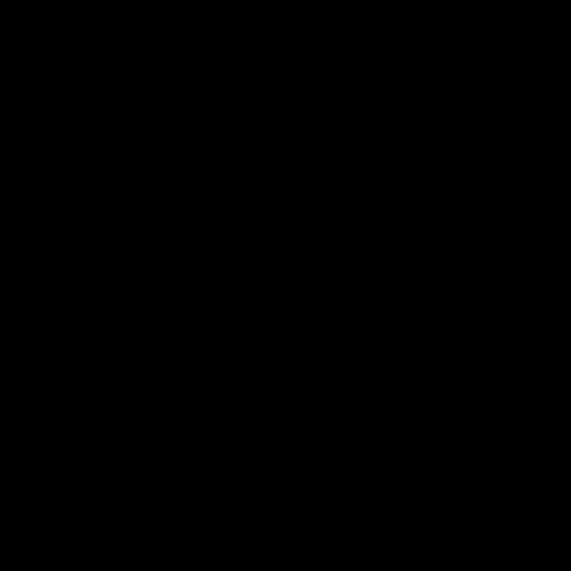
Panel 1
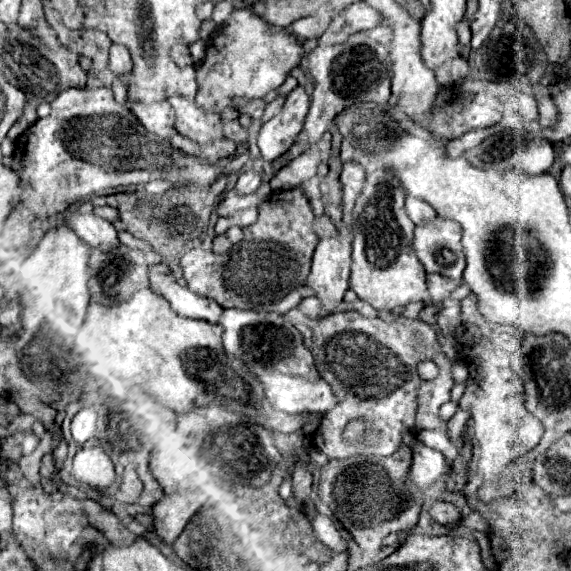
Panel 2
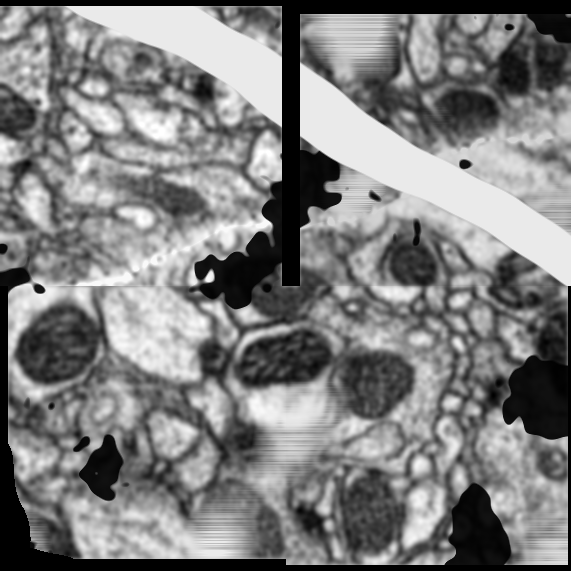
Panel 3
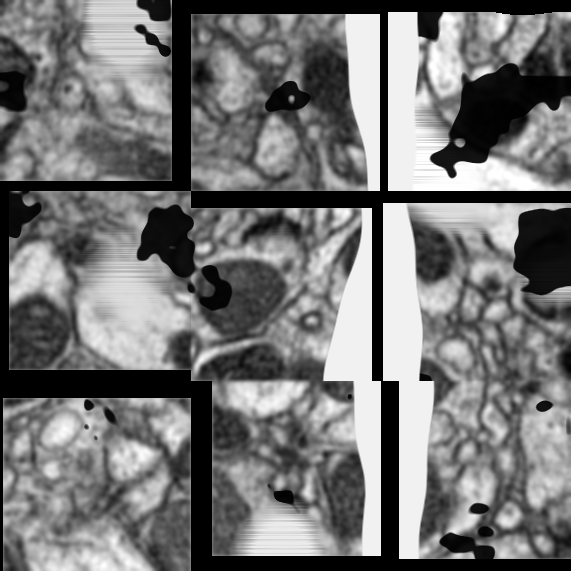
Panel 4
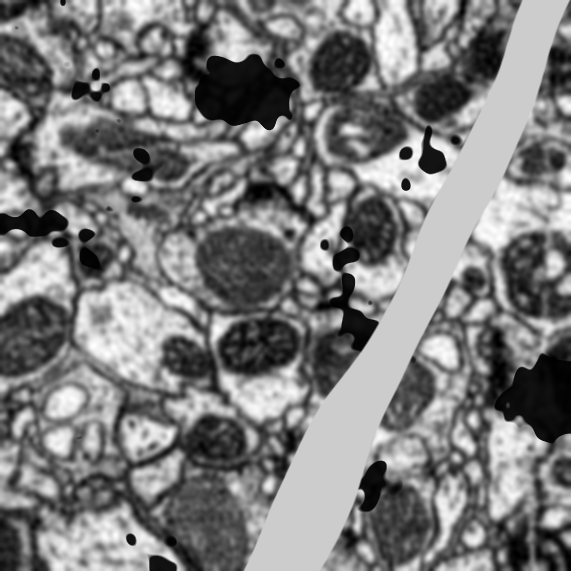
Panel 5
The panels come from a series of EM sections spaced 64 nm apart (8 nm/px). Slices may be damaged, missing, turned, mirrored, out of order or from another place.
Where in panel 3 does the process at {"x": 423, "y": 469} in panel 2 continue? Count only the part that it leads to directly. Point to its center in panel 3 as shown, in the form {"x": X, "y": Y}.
{"x": 426, "y": 505}

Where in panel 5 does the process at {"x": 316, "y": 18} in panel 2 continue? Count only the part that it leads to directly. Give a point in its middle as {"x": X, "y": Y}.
{"x": 281, "y": 28}

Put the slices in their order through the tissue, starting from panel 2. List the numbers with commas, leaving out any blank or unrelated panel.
2, 5, 4, 3

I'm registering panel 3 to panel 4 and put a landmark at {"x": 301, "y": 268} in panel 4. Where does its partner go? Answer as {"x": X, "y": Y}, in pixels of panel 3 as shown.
{"x": 345, "y": 274}

